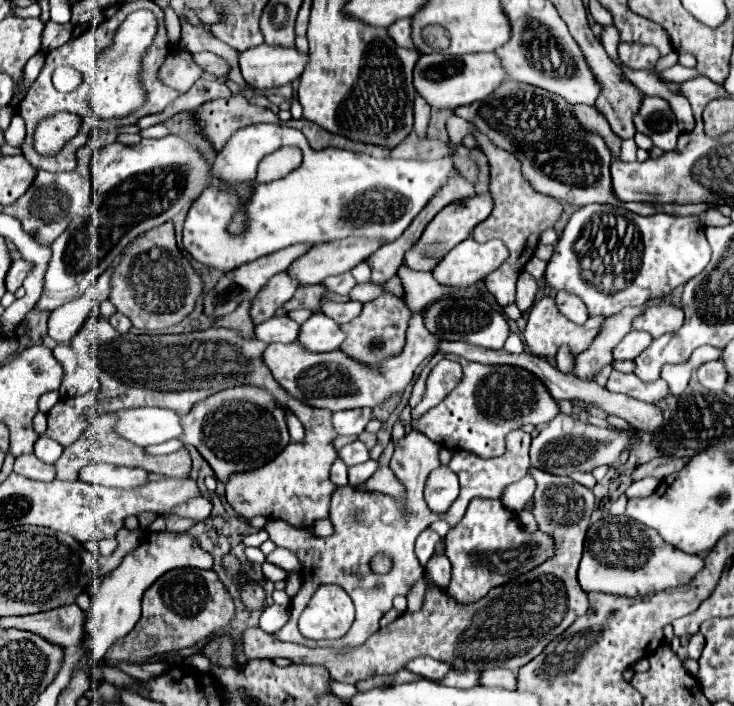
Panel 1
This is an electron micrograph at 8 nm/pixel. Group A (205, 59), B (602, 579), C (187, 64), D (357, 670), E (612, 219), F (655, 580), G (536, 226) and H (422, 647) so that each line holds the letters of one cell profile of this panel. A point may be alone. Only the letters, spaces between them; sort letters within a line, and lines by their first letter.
A
B F
C
D H
E
G

